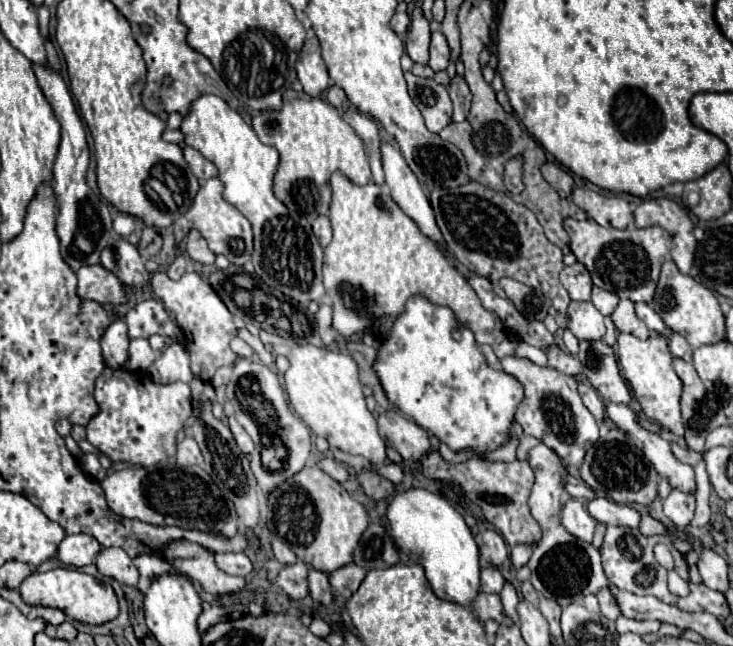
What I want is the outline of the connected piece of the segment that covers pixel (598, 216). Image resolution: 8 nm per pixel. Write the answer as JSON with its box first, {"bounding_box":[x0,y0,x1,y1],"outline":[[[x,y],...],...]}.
{"bounding_box":[572,187,634,229],"outline":[[[576,187],[572,191],[572,201],[602,227],[626,229],[628,223],[634,219],[630,203],[622,197],[604,197],[592,189]]]}

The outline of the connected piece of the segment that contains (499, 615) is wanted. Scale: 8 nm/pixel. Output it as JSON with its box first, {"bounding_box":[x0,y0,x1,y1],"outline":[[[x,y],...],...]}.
{"bounding_box":[472,593,512,625],"outline":[[[478,593],[478,597],[476,597],[472,609],[476,611],[476,615],[478,615],[482,621],[494,619],[494,621],[500,623],[500,625],[512,625],[512,619],[506,617],[504,607],[502,607],[502,601],[500,601],[498,595]]]}

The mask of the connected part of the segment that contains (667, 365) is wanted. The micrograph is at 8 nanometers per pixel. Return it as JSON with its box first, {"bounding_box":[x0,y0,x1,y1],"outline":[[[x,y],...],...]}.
{"bounding_box":[618,333,684,437],"outline":[[[620,333],[618,335],[618,361],[620,361],[622,377],[630,383],[632,393],[638,399],[646,417],[670,429],[678,437],[684,437],[684,425],[680,417],[682,383],[672,369],[672,355],[668,351],[666,339],[658,333],[652,333],[646,341],[640,341],[630,333]]]}

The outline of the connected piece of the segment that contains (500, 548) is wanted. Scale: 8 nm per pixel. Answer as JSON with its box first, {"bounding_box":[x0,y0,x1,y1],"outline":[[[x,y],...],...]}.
{"bounding_box":[480,529,508,565],"outline":[[[486,529],[482,533],[482,547],[480,547],[480,553],[486,561],[490,561],[492,565],[502,565],[504,559],[508,559],[508,545],[506,541],[502,539],[500,533],[492,531],[492,529]]]}

